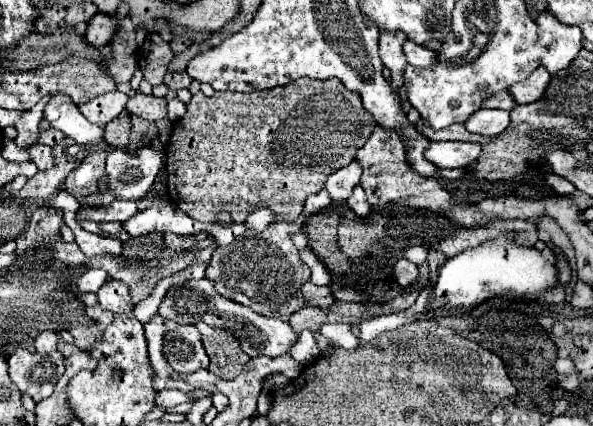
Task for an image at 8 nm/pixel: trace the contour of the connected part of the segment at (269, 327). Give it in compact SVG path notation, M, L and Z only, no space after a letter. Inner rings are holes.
M202 278L202 280L188 280L182 284L174 284L168 288L160 310L158 310L164 318L174 320L178 324L196 324L198 320L206 322L212 328L226 328L230 332L234 332L234 336L238 336L242 350L250 356L256 358L260 354L276 358L282 356L284 352L288 352L298 336L292 330L292 326L288 322L282 322L280 318L264 318L260 314L256 314L254 310L234 304L230 300L224 300L222 296L218 296L218 292L214 292L214 282Z

